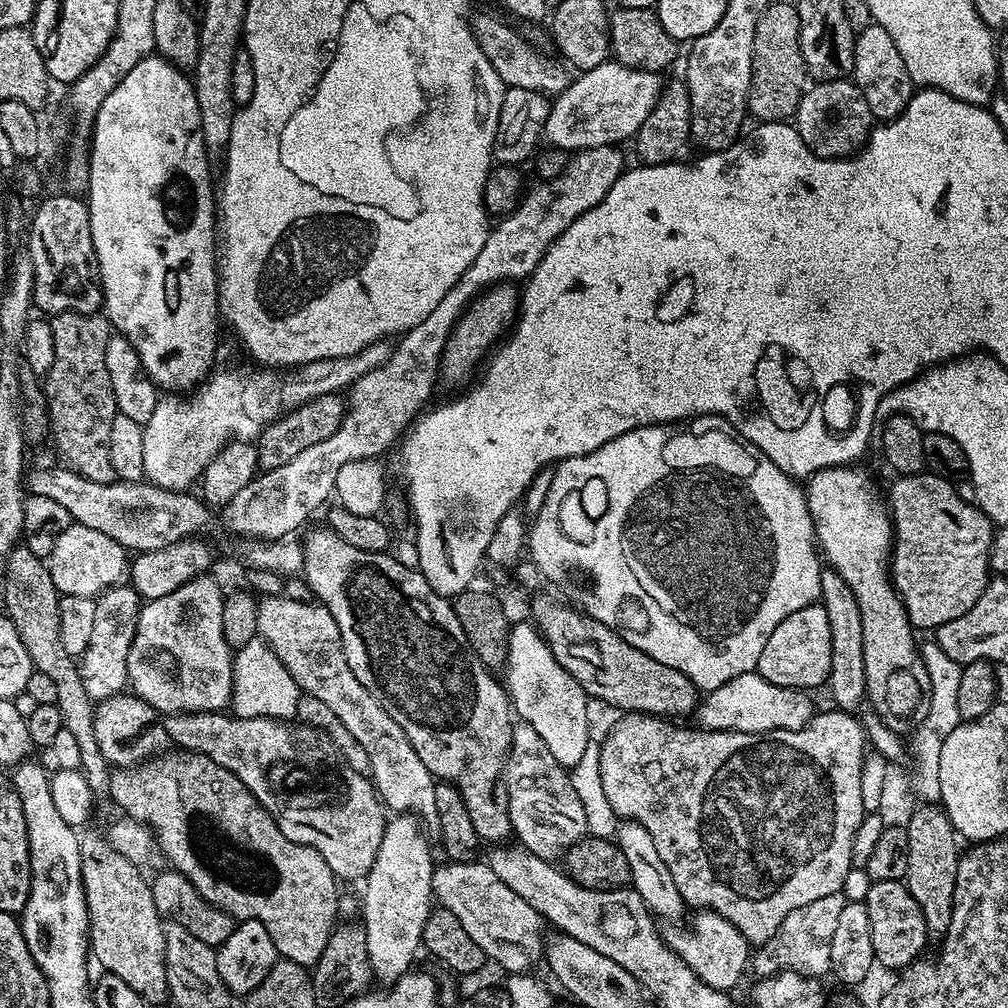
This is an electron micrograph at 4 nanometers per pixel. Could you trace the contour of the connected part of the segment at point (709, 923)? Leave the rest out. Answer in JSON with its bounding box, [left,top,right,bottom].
[667,910,750,990]

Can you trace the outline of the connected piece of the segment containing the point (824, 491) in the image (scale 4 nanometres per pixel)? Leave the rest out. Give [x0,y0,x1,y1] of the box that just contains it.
[806,465,932,733]

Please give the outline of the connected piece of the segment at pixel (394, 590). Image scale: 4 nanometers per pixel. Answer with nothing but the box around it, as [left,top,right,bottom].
[302,526,514,841]

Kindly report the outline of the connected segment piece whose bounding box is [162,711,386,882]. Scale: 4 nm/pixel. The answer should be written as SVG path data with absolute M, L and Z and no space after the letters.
M223 711L178 712L165 715L162 723L168 731L169 741L177 749L206 754L206 758L214 758L218 766L226 766L226 770L230 770L230 774L239 778L242 786L246 786L246 790L258 798L270 818L278 822L278 830L282 830L290 842L310 846L318 850L322 858L326 858L326 866L330 866L337 881L360 882L367 876L370 866L374 866L374 854L378 854L378 845L382 842L385 809L371 779L346 762L338 746L327 734L307 726L296 726L291 732L283 719L242 718Z

